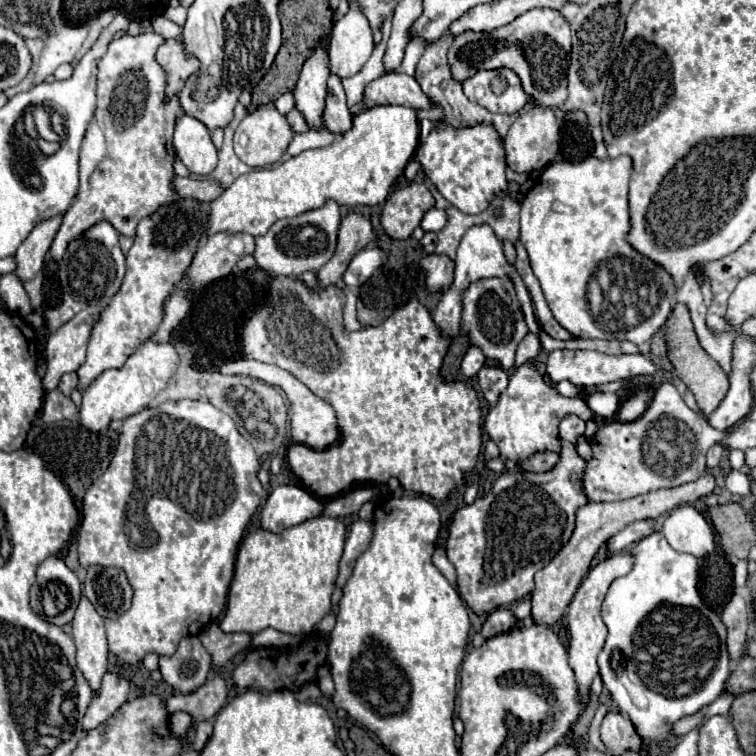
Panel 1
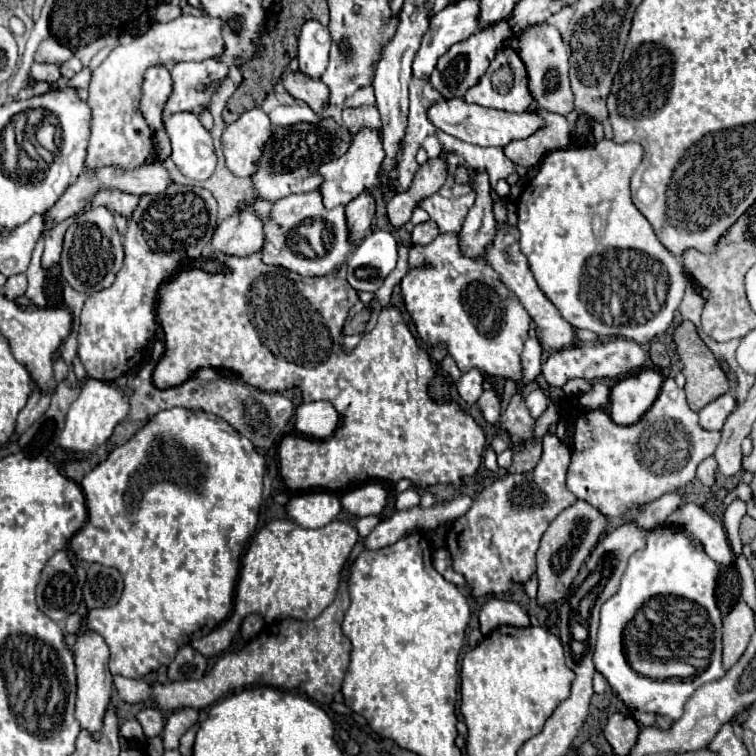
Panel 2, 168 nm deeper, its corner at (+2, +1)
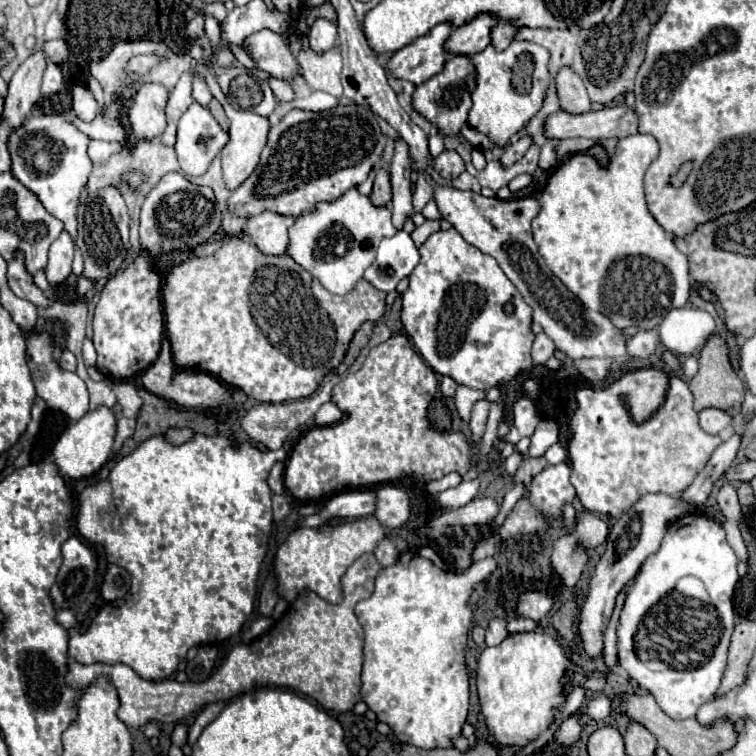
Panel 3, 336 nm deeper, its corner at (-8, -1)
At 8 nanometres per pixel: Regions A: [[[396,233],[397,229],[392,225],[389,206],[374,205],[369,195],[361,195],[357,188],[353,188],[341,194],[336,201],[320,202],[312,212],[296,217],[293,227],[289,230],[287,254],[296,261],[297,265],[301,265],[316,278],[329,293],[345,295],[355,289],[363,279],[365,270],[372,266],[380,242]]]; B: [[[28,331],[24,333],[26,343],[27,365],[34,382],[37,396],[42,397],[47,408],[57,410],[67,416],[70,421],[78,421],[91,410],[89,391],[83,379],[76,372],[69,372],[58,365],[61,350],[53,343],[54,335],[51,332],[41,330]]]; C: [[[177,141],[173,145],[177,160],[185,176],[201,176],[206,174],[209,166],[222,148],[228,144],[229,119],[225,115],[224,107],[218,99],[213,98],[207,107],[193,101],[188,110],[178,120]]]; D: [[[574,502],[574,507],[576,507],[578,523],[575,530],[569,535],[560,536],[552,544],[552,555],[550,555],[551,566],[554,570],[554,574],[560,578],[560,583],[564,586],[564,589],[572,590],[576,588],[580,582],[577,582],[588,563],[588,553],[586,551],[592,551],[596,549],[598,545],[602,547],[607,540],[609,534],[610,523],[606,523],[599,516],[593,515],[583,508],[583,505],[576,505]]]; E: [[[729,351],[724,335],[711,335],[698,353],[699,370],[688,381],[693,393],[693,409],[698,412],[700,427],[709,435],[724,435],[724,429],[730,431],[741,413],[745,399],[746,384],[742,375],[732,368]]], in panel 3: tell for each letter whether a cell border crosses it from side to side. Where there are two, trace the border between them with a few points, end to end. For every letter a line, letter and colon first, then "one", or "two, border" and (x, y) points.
A: one
B: one
C: two, border (207, 107), (211, 115), (227, 131)
D: one
E: two, border (698, 412), (702, 408), (715, 407), (723, 410), (735, 419)

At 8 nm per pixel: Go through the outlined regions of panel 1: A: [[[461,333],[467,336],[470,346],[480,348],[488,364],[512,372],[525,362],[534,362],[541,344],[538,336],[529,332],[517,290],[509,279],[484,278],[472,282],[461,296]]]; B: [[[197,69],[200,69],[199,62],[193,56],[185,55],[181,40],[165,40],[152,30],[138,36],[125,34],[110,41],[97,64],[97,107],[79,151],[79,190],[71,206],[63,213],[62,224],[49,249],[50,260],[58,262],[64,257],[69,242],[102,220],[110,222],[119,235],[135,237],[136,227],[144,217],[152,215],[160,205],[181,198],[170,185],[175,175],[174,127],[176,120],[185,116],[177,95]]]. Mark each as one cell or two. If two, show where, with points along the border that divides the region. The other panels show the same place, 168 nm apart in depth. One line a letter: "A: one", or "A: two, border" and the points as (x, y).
A: two, border (528, 330), (517, 345), (514, 359), (515, 366)
B: two, border (165, 40), (156, 49), (154, 57), (163, 70), (163, 99), (167, 101), (176, 97)

